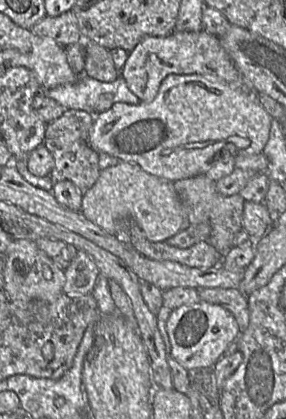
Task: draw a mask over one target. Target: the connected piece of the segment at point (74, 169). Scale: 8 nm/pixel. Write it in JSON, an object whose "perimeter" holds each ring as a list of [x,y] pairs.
{"perimeter":[[[71,109],[47,124],[43,144],[54,158],[54,168],[49,174],[53,184],[69,180],[84,195],[97,181],[100,174],[99,153],[89,145],[89,133],[94,119],[93,114]]]}

